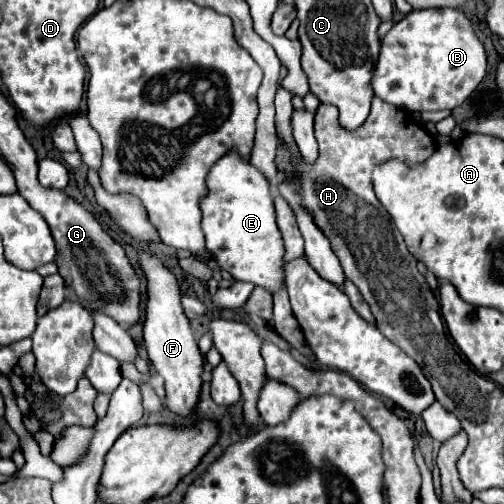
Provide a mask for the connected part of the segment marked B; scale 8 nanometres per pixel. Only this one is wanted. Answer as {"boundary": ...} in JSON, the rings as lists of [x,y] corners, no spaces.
{"boundary":[[[424,9],[424,11],[410,11],[402,21],[398,21],[382,39],[380,57],[372,73],[372,89],[374,93],[408,111],[440,111],[440,109],[454,109],[462,105],[468,95],[478,87],[478,83],[486,75],[486,53],[482,43],[478,41],[470,19],[458,9]]]}

